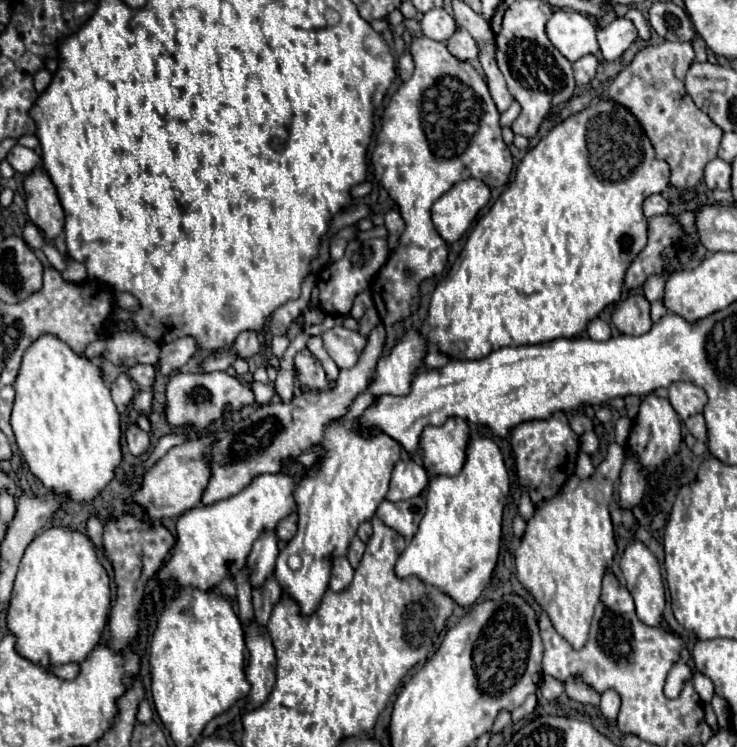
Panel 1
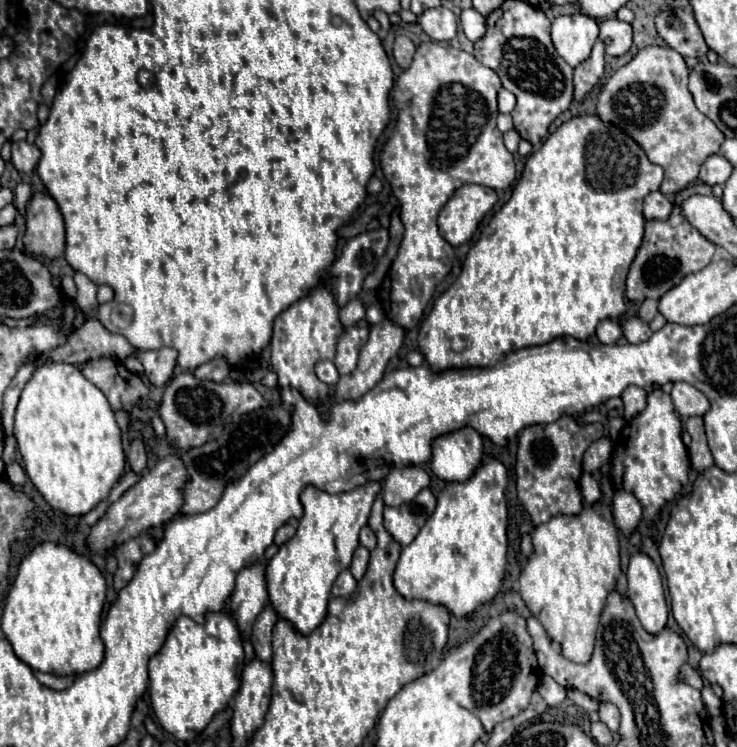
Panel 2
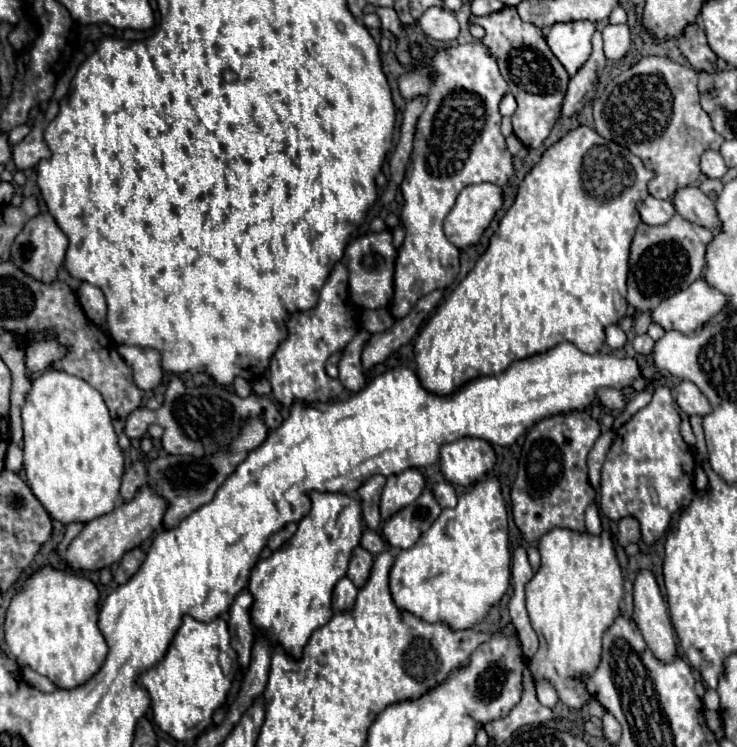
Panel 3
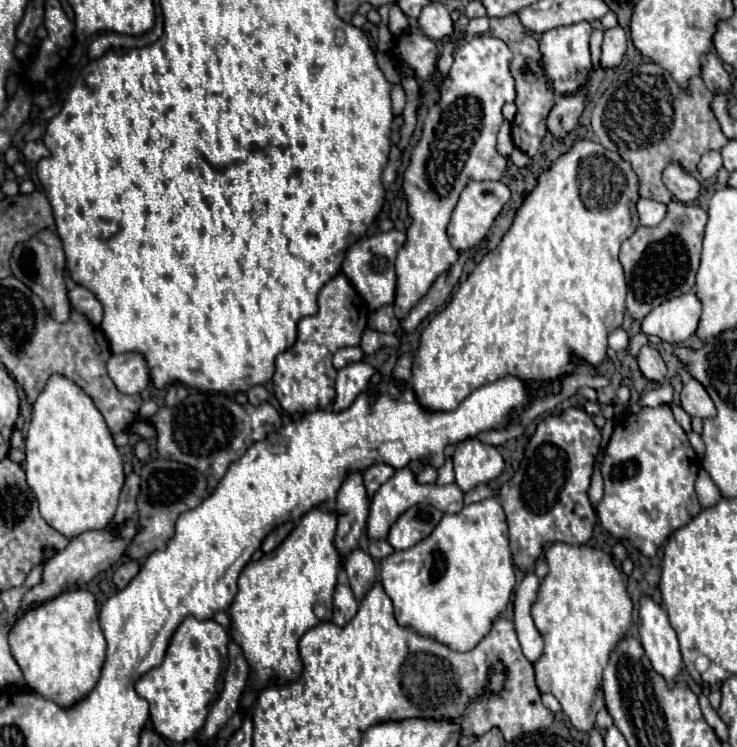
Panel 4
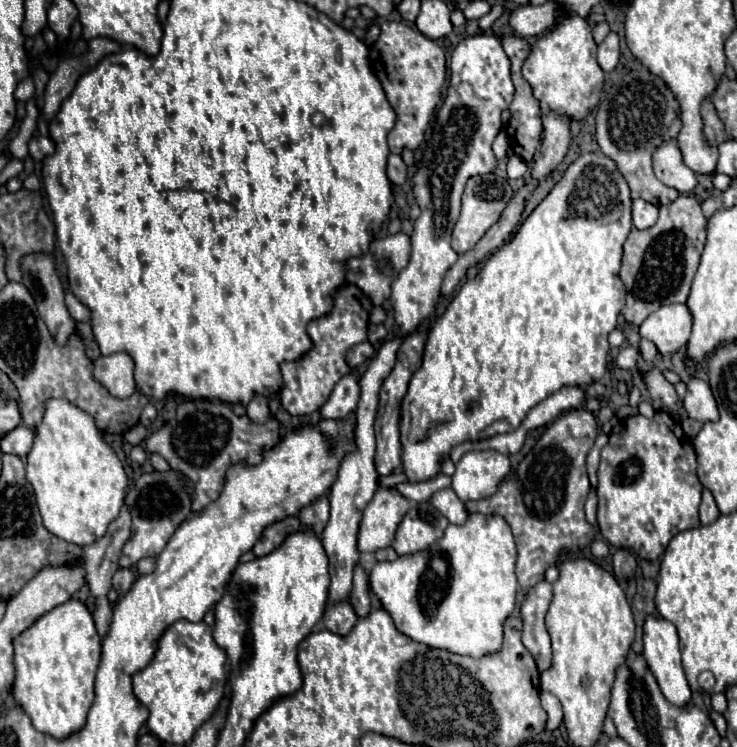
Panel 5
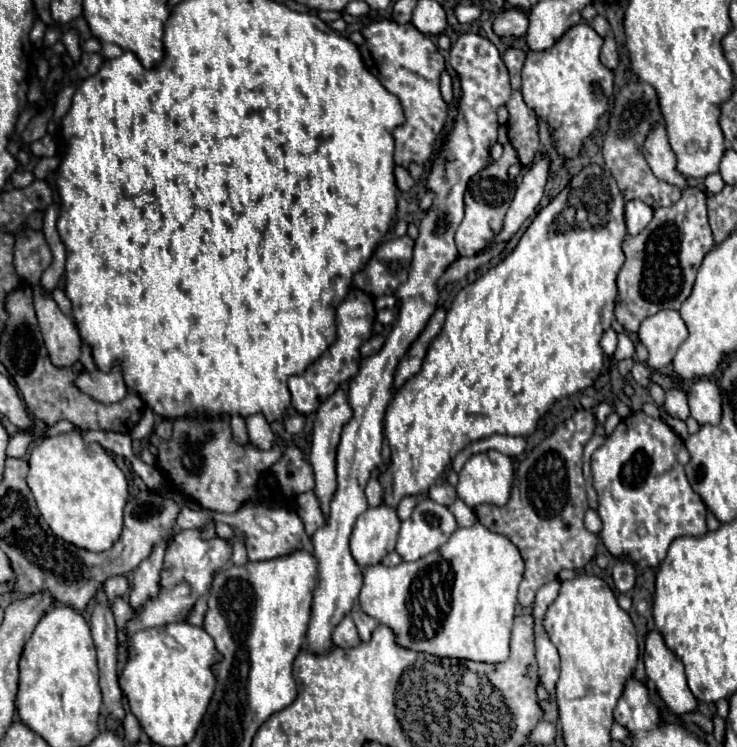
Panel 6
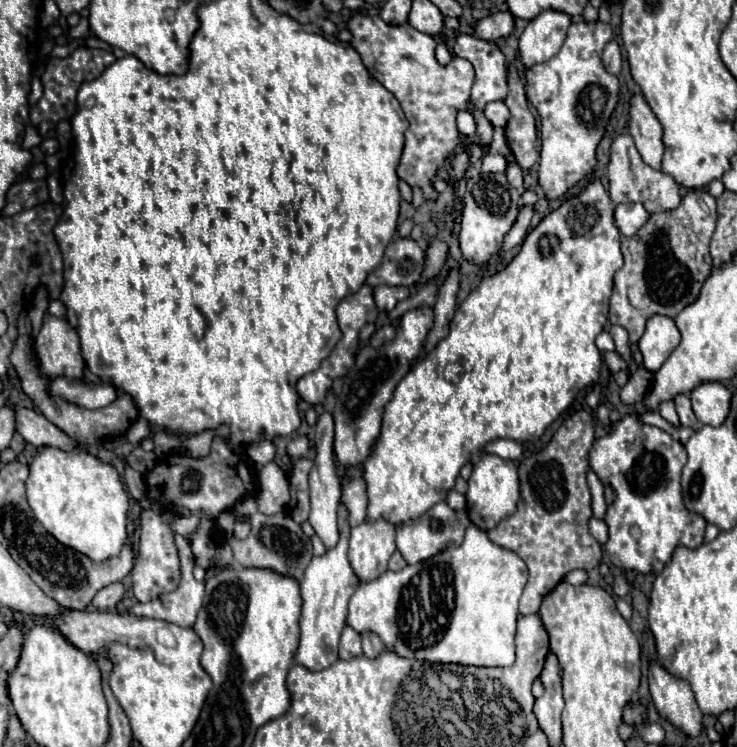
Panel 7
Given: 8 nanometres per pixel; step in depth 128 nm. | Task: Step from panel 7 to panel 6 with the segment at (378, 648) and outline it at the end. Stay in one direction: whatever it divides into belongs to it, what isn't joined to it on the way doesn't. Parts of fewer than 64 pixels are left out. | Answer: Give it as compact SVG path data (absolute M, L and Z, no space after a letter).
M358 604L352 608L350 616L352 616L352 620L356 622L356 628L358 628L360 638L362 638L364 642L368 642L368 640L372 638L372 632L376 630L378 622L376 622L376 620L372 620L370 616L364 616L364 612L360 612L360 606L358 606Z

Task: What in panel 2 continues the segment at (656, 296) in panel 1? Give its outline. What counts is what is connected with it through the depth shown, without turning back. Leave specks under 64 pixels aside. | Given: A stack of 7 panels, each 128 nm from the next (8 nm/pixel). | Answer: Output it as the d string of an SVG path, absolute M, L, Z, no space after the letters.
M644 300L642 306L640 306L640 310L638 310L638 318L640 318L642 322L650 324L652 318L656 316L656 312L658 312L658 302L656 302L656 300Z

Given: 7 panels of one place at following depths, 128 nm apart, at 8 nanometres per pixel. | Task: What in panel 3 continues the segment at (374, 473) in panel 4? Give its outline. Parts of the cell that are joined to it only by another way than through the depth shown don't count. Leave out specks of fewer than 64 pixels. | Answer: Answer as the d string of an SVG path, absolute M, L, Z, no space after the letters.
M374 474L372 478L368 478L358 490L358 498L362 502L362 514L364 514L364 520L370 528L374 530L380 530L380 512L378 512L378 504L380 504L380 492L382 492L382 486L384 486L386 478L382 474Z

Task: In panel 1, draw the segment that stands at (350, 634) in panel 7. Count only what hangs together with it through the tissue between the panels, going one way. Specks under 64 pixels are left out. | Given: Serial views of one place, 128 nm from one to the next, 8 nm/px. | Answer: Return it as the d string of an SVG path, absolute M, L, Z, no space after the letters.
M334 558L332 578L330 578L330 590L340 592L340 590L348 588L352 584L352 578L354 578L354 570L348 564L348 560L346 558Z

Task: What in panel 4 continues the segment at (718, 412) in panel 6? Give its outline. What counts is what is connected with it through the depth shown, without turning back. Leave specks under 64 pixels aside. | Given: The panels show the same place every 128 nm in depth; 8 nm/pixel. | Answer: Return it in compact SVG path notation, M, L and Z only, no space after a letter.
M694 378L684 384L682 394L680 394L680 404L690 416L698 416L698 418L714 418L716 416L714 402L710 400L704 386Z

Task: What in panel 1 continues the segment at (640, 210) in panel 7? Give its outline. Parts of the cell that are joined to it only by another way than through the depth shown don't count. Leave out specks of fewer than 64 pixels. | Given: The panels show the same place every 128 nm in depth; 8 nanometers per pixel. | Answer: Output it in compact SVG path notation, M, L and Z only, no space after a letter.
M652 194L644 200L644 214L646 218L658 216L658 214L666 214L668 212L668 200L662 194Z

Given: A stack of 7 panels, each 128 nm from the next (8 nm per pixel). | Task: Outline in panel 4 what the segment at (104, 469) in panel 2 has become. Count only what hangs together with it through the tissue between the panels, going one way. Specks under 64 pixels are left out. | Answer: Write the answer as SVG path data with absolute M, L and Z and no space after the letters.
M52 376L32 406L32 422L26 434L26 482L34 490L42 518L66 538L78 538L90 530L104 530L116 512L118 496L124 486L122 456L116 450L110 430L92 400L64 376Z

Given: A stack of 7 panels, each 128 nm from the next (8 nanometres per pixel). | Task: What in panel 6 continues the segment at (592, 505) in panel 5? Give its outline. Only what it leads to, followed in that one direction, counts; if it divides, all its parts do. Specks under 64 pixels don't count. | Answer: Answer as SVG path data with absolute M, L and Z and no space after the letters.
M588 510L586 516L584 516L584 526L586 526L586 530L590 530L592 534L598 534L600 528L602 528L600 516L598 516L594 510Z

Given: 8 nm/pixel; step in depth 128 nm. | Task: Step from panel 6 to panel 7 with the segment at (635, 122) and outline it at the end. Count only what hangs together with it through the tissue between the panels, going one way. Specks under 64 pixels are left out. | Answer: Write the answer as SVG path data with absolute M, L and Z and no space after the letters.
M622 134L614 140L610 150L610 164L608 164L608 180L610 180L610 198L614 204L622 202L640 202L648 214L676 210L680 204L680 186L674 178L662 170L654 170L648 166L640 152L634 146L630 134Z

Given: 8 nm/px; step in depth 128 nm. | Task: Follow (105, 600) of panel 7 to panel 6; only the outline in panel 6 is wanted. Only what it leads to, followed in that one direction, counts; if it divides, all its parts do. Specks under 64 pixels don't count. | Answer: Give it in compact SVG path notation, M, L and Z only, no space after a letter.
M114 576L104 582L104 592L108 600L114 600L118 596L124 596L128 592L128 580L124 576Z

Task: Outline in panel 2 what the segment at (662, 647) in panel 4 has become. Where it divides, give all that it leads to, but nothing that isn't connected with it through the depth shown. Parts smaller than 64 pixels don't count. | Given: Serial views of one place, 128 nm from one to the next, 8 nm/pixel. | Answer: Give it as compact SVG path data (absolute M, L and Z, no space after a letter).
M646 554L630 558L628 566L628 596L646 632L658 634L666 628L668 604L658 568Z

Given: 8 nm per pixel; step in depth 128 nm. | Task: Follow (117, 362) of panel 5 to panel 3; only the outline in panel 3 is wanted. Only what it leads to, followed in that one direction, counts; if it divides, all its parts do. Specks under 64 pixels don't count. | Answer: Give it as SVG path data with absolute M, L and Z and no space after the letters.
M118 346L120 356L132 370L132 382L140 390L152 390L160 384L164 372L160 374L160 354L152 348L138 346Z

